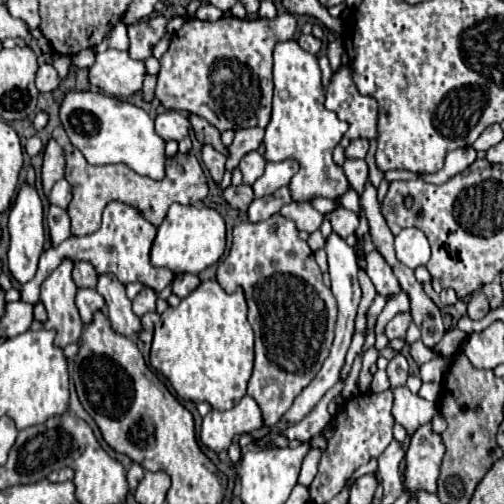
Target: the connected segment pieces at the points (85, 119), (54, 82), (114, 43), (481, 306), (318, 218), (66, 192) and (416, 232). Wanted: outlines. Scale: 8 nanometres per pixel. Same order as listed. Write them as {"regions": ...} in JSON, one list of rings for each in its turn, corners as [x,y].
{"regions":[[[[70,93],[66,95],[60,107],[60,121],[66,129],[72,145],[80,149],[90,165],[106,165],[106,163],[126,163],[140,175],[150,179],[164,179],[166,175],[166,153],[164,139],[154,131],[154,121],[150,115],[124,101],[104,93]]],[[[40,65],[36,73],[36,87],[38,91],[54,91],[60,85],[56,69],[52,65]]],[[[118,23],[116,27],[114,27],[114,31],[110,33],[110,37],[108,39],[104,39],[104,43],[102,43],[102,47],[104,49],[122,49],[122,51],[126,51],[128,49],[128,39],[126,39],[126,25],[122,25],[122,23]]],[[[474,293],[472,299],[468,301],[468,317],[472,319],[482,319],[490,311],[490,303],[484,293]]],[[[288,203],[280,209],[280,213],[296,223],[298,229],[304,229],[308,233],[320,229],[324,215],[320,215],[310,203]]],[[[60,179],[60,181],[52,187],[48,199],[50,199],[50,203],[54,203],[54,205],[58,205],[58,207],[68,207],[68,203],[70,203],[70,199],[72,199],[72,187],[70,187],[70,183],[68,183],[66,179]]],[[[418,227],[402,229],[394,239],[394,247],[398,261],[402,261],[410,269],[416,269],[418,265],[426,265],[430,259],[428,239]]]]}

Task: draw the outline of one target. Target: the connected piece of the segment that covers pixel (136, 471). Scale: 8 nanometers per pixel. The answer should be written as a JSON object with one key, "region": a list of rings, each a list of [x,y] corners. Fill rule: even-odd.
{"region":[[[132,463],[132,467],[128,469],[128,485],[130,485],[130,491],[136,489],[136,485],[140,483],[140,479],[144,477],[144,469],[138,465],[138,463]]]}

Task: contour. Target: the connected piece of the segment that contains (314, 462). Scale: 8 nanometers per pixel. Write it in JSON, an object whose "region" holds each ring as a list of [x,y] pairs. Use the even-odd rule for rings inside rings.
{"region":[[[320,447],[310,449],[308,457],[306,457],[304,463],[302,463],[302,471],[300,471],[298,483],[306,485],[306,487],[312,483],[312,479],[314,479],[314,475],[316,475],[316,469],[318,469],[318,459],[322,457],[322,453],[324,453],[324,449],[320,449]]]}

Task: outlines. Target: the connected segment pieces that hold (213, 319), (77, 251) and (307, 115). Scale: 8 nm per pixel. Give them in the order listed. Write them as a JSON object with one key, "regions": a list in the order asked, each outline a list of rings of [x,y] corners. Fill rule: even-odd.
{"regions":[[[[208,279],[202,281],[188,297],[184,297],[178,307],[168,307],[162,315],[164,323],[154,331],[150,365],[162,373],[172,383],[176,393],[186,401],[206,401],[220,411],[238,405],[246,395],[246,383],[252,375],[254,363],[254,331],[248,323],[244,291],[238,287],[234,293],[226,293],[216,279]]],[[[110,201],[104,209],[102,227],[98,231],[94,231],[90,235],[82,235],[82,237],[68,237],[58,247],[50,247],[48,251],[42,251],[34,279],[30,279],[30,283],[26,283],[20,291],[22,299],[28,303],[38,303],[40,283],[60,265],[60,261],[64,257],[74,259],[74,261],[92,263],[96,273],[102,273],[102,275],[112,273],[124,285],[132,283],[132,281],[140,281],[144,285],[152,287],[156,293],[160,293],[164,287],[168,287],[172,283],[174,273],[170,269],[158,269],[150,263],[150,249],[152,249],[154,237],[156,237],[156,227],[150,221],[146,221],[144,215],[136,207],[126,205],[122,201]]],[[[290,39],[284,43],[278,43],[274,47],[274,107],[272,107],[272,119],[266,127],[266,159],[268,161],[282,161],[282,159],[296,159],[300,165],[300,171],[290,181],[290,191],[294,201],[310,201],[312,197],[328,197],[328,199],[340,199],[344,191],[348,189],[348,181],[344,177],[344,171],[332,161],[332,151],[340,143],[340,139],[346,133],[346,123],[342,123],[334,111],[328,111],[324,107],[324,89],[320,83],[320,67],[318,59],[310,55],[308,51],[302,51],[302,47]]]]}

